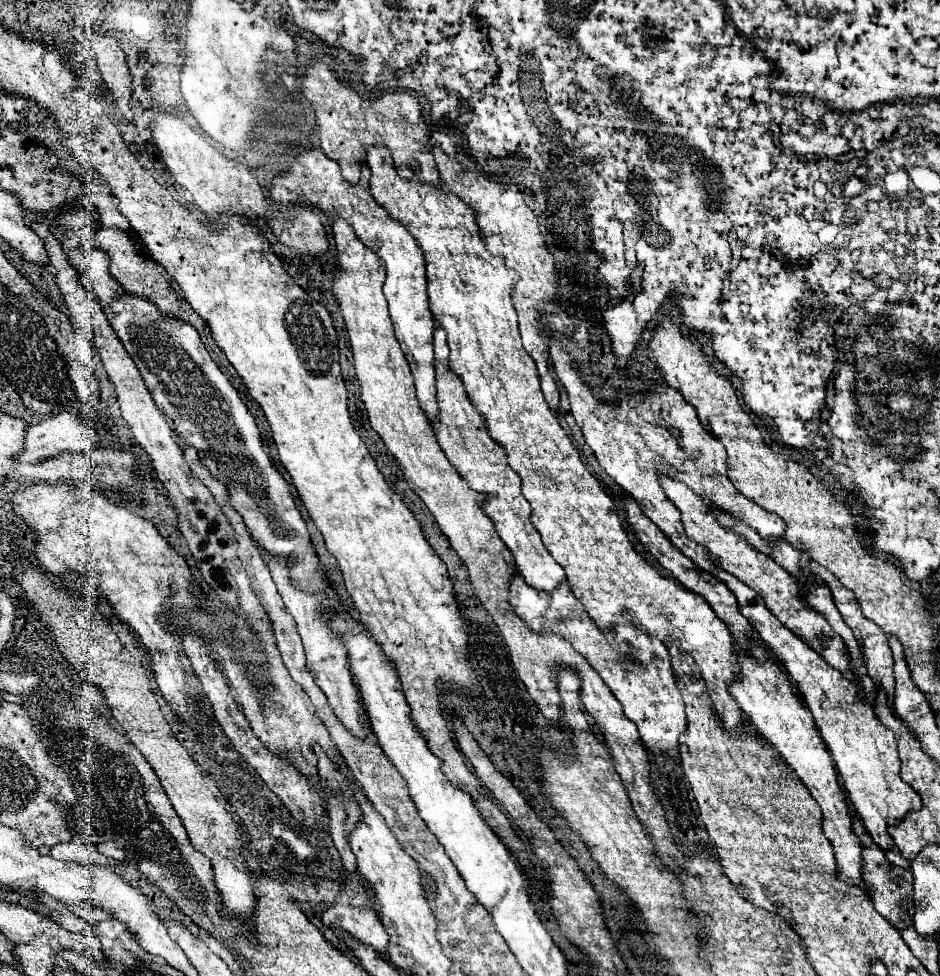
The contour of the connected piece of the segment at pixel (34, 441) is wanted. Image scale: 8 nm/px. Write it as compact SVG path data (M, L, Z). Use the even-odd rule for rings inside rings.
M61 412L61 414L55 414L51 418L45 418L41 420L39 424L35 424L33 428L27 430L25 434L25 450L17 456L19 462L27 462L27 464L37 464L41 460L35 460L35 455L53 455L53 458L61 452L83 452L83 450L89 450L89 448L97 448L97 434L85 426L79 418L67 414L67 412Z

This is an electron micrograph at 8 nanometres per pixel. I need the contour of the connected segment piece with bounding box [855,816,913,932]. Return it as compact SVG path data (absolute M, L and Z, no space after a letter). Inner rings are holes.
M855 816L855 834L859 836L859 840L863 844L863 882L867 888L873 890L871 900L875 904L875 910L881 916L885 916L885 920L889 920L889 924L893 928L897 928L901 932L913 924L913 874L905 872L899 866L889 864L885 854L873 844L873 840L867 836L867 832L863 828L865 826Z

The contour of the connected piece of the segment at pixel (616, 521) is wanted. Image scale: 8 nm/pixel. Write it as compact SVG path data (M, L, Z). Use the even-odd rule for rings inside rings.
M377 146L377 148L369 148L369 154L367 154L367 166L371 168L371 194L373 194L373 198L377 200L379 206L383 206L383 208L387 210L389 216L393 216L397 222L401 222L401 224L411 232L411 236L417 240L419 248L423 250L425 264L427 264L427 294L429 294L429 310L433 312L435 322L437 322L437 324L445 330L445 334L447 334L447 344L449 344L449 350L451 350L451 354L449 354L449 368L461 378L461 382L463 382L463 386L465 386L465 392L467 392L471 404L473 404L475 410L481 412L483 418L485 418L485 424L487 424L487 432L489 432L489 436L491 436L499 446L505 448L509 466L521 476L521 482L523 482L523 484L521 484L521 494L523 494L525 500L531 504L531 524L533 524L533 526L537 528L537 532L541 534L541 540L543 540L545 548L549 550L549 554L551 554L551 556L555 558L555 562L559 562L561 568L565 570L565 574L567 574L567 582L569 582L569 586L571 586L575 598L581 600L581 604L585 606L585 610L589 612L589 616L597 622L597 626L599 626L603 632L609 630L611 624L621 622L625 612L631 612L631 614L633 614L633 622L641 624L641 626L645 628L645 632L649 632L651 636L659 638L661 642L667 642L667 640L679 640L679 642L681 642L681 650L683 650L683 652L689 652L689 654L697 660L697 664L699 664L699 668L701 668L701 674L703 674L703 680L705 680L705 686L709 688L709 696L711 696L711 700L713 700L713 704L715 704L715 710L717 710L719 716L723 718L725 728L745 726L747 720L741 716L741 712L739 712L739 708L737 708L737 702L729 696L729 690L727 690L727 684L729 684L729 680L733 678L733 644L735 644L735 642L733 642L733 636L731 636L731 632L729 632L729 628L717 618L717 614L711 610L711 606L705 602L705 598L701 598L699 594L695 594L695 592L683 588L683 586L681 586L677 580L673 580L673 578L663 578L653 566L649 566L649 564L643 560L643 556L637 554L637 550L633 548L633 544L631 544L629 538L627 538L627 532L625 532L625 528L623 528L623 524L621 524L621 518L619 518L617 510L615 510L613 500L607 496L607 492L605 492L603 486L597 482L597 478L591 476L591 474L587 472L587 468L583 466L583 462L581 462L577 450L573 448L569 436L567 436L565 430L559 426L559 420L557 420L555 412L547 406L547 402L545 402L545 398L543 398L543 392L541 392L537 366L535 366L533 358L523 350L521 336L519 336L519 328L517 328L517 312L515 312L513 302L511 302L511 292L513 292L515 284L519 282L517 272L505 268L505 264L503 264L503 260L499 260L499 256L491 256L491 254L487 252L485 242L483 242L481 234L477 232L477 222L475 222L473 210L471 210L467 204L463 204L457 196L453 196L451 192L437 190L437 188L433 188L431 184L417 184L417 182L401 180L401 176L397 176L397 172L395 172L395 168L393 168L393 160L391 160L389 150L385 150L385 148L381 148L381 146Z

